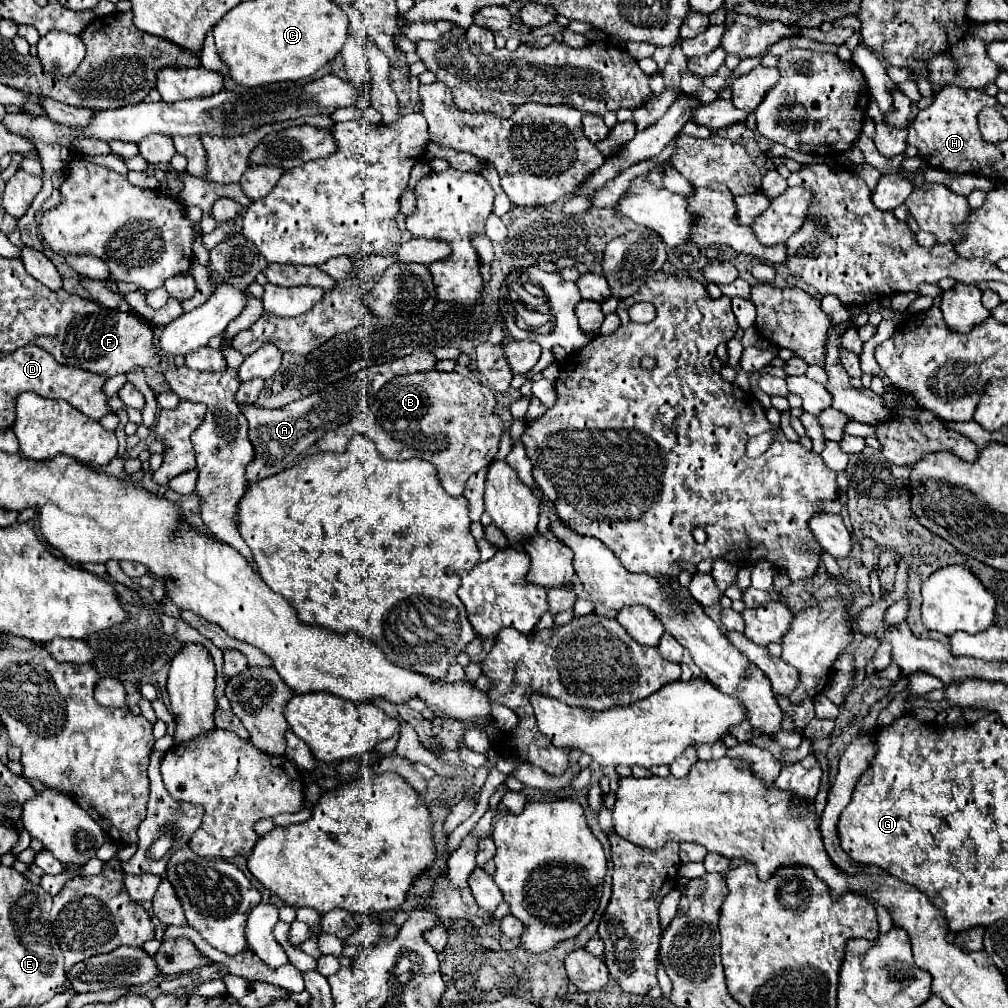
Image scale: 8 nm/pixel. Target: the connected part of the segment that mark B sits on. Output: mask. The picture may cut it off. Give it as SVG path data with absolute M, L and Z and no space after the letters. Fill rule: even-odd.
M424 371L388 381L376 403L358 413L346 425L328 431L318 439L324 453L344 453L352 435L362 433L376 443L384 459L420 457L438 469L442 487L448 495L462 495L472 473L486 469L498 453L502 435L502 417L496 413L494 391L456 371Z

